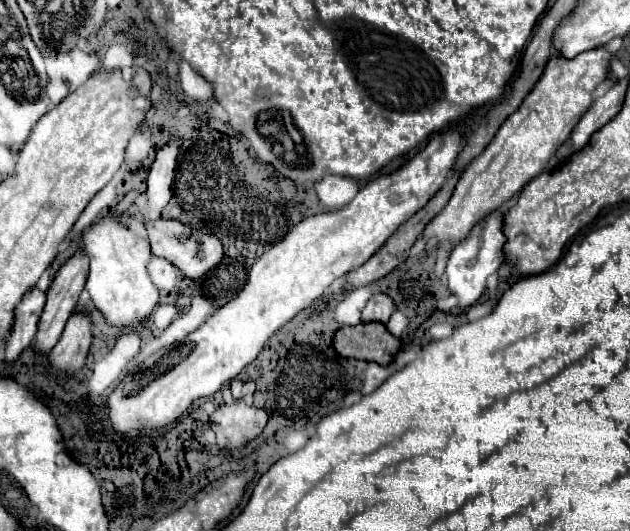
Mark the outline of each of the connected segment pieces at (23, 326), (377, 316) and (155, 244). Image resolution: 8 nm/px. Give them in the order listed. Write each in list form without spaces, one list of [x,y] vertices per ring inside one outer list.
[[[33,289],[31,293],[27,293],[23,297],[23,301],[17,305],[15,309],[15,325],[13,331],[7,339],[7,347],[5,347],[5,363],[13,365],[15,359],[19,359],[19,355],[31,345],[33,335],[37,331],[37,321],[43,313],[43,305],[45,305],[45,293],[39,289]]]
[[[373,295],[361,315],[361,321],[379,321],[379,323],[387,323],[391,313],[395,309],[395,303],[389,295]]]
[[[177,219],[149,221],[149,223],[145,223],[145,227],[147,227],[147,233],[149,233],[149,243],[151,243],[153,255],[171,261],[175,267],[179,267],[193,281],[205,277],[207,269],[213,269],[217,263],[221,263],[221,257],[225,253],[221,239],[213,231],[195,229],[195,227],[181,223]]]

